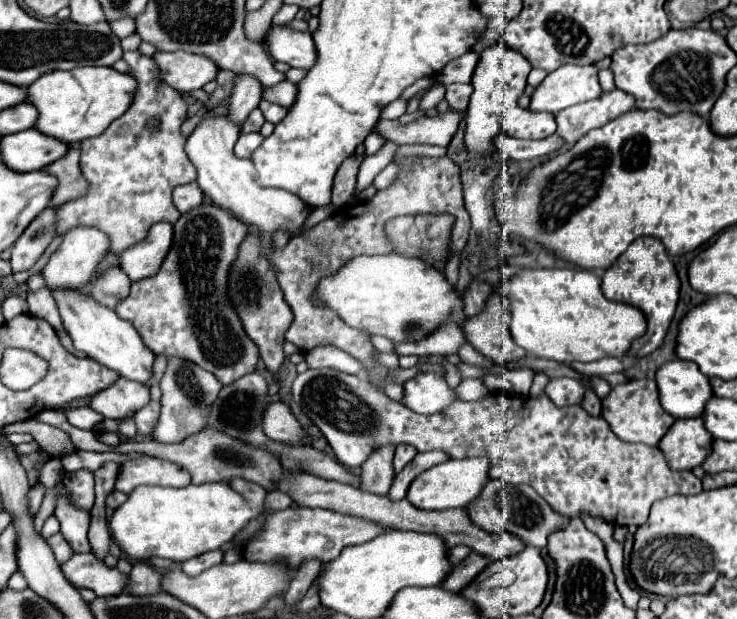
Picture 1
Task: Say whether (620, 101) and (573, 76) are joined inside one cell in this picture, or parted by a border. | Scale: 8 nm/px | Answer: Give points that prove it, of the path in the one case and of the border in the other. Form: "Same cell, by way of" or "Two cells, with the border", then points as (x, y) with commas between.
Two cells, with the border (555, 115), (575, 104), (594, 100), (604, 91)

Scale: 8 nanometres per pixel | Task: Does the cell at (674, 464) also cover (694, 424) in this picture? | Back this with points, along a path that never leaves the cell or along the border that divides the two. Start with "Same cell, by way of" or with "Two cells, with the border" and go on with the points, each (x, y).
Same cell, by way of (674, 439)

